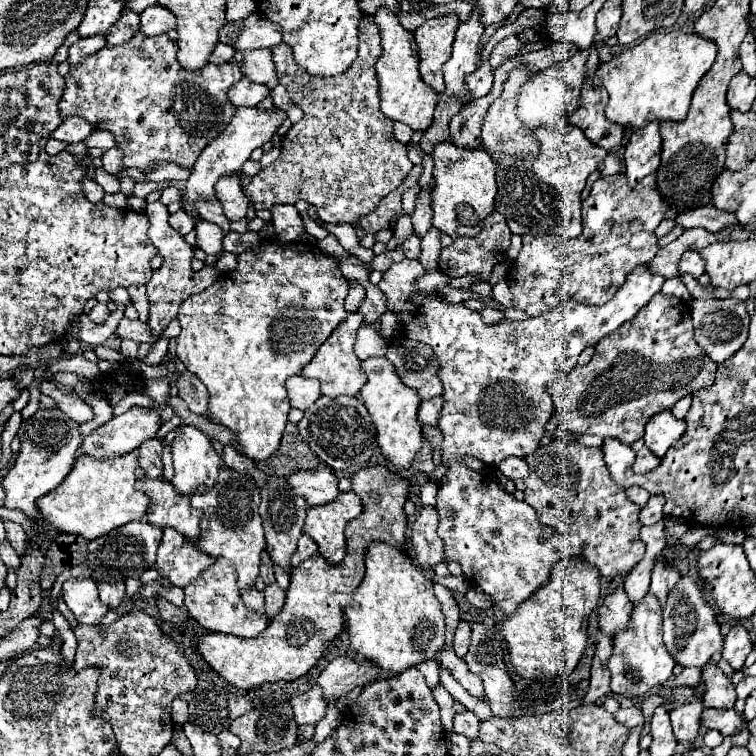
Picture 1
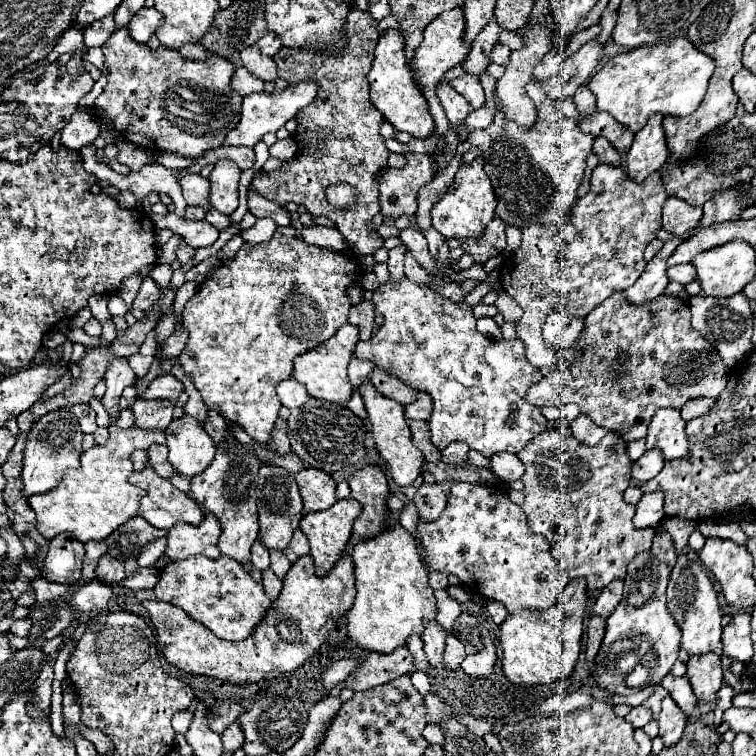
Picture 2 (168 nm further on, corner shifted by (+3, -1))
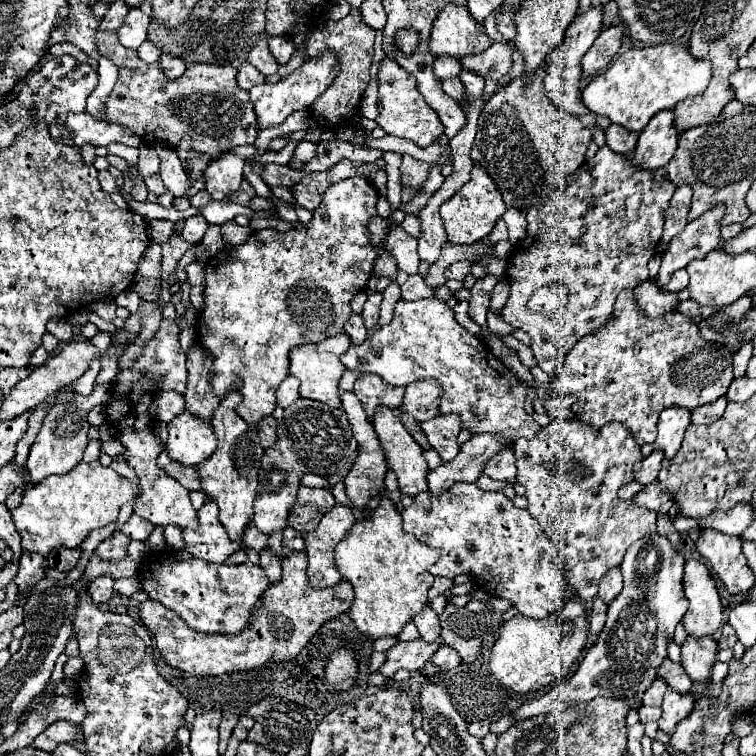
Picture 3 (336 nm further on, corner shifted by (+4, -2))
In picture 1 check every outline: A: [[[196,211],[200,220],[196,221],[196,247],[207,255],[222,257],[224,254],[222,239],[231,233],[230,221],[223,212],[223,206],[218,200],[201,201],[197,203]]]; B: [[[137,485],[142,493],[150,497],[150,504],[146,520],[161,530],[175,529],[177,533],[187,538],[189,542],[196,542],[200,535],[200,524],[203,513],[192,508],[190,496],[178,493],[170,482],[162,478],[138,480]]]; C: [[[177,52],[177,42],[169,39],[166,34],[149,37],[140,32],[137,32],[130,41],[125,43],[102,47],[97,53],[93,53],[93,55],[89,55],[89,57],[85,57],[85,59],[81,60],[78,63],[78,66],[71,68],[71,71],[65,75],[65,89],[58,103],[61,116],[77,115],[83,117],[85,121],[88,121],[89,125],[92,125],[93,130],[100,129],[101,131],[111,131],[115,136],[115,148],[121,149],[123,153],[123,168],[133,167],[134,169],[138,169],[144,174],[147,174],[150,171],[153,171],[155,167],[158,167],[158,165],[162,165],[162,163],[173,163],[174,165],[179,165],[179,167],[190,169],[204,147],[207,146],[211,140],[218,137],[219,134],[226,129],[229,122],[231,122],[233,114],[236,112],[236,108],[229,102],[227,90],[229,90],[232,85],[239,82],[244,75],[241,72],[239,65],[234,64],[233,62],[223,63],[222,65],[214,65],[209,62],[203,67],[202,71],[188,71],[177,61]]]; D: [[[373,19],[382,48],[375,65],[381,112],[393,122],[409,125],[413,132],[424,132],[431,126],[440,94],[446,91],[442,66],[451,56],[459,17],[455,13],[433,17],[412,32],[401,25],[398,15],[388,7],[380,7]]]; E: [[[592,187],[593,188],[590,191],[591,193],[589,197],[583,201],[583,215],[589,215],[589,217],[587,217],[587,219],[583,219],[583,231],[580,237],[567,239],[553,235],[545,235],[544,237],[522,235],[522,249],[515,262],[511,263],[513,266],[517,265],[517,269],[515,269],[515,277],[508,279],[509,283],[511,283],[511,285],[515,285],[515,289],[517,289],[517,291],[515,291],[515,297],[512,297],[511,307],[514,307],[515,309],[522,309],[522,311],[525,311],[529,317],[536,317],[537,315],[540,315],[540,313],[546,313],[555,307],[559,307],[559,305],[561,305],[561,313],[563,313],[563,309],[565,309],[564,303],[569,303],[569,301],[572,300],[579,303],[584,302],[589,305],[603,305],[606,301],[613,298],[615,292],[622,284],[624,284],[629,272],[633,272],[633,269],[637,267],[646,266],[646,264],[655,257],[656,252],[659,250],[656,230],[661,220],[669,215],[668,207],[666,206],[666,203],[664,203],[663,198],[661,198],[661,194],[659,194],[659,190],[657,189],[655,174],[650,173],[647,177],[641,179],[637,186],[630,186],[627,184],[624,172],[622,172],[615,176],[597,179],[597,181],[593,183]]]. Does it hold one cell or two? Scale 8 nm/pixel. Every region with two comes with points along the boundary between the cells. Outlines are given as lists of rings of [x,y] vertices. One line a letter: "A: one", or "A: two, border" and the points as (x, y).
A: two, border (200, 219), (202, 218), (216, 224), (224, 234)
B: one
C: one
D: two, border (412, 32), (414, 48), (417, 51), (420, 76), (439, 94)
E: one

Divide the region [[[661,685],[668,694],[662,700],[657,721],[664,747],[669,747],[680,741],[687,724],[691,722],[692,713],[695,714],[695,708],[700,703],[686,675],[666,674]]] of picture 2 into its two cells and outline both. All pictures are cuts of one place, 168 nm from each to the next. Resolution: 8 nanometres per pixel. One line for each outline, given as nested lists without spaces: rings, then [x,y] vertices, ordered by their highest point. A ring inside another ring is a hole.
[[[669,673],[662,679],[661,685],[666,688],[668,695],[676,701],[679,709],[682,709],[682,713],[692,718],[692,713],[695,714],[695,708],[700,703],[696,699],[696,695],[694,695],[688,677]]]
[[[666,695],[662,700],[661,710],[658,713],[659,735],[664,741],[664,747],[672,746],[680,741],[687,724],[691,718],[682,713],[676,701],[670,695]]]

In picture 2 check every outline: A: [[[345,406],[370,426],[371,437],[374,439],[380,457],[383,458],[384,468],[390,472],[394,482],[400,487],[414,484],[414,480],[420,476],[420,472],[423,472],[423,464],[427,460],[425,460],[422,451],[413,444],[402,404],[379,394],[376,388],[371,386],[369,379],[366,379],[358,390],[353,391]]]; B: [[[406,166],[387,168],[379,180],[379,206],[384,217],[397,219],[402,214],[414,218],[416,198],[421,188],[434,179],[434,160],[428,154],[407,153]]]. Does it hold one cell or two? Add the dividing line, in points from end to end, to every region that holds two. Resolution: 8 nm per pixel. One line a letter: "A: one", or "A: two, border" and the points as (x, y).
A: two, border (358, 389), (366, 410), (368, 423)
B: one

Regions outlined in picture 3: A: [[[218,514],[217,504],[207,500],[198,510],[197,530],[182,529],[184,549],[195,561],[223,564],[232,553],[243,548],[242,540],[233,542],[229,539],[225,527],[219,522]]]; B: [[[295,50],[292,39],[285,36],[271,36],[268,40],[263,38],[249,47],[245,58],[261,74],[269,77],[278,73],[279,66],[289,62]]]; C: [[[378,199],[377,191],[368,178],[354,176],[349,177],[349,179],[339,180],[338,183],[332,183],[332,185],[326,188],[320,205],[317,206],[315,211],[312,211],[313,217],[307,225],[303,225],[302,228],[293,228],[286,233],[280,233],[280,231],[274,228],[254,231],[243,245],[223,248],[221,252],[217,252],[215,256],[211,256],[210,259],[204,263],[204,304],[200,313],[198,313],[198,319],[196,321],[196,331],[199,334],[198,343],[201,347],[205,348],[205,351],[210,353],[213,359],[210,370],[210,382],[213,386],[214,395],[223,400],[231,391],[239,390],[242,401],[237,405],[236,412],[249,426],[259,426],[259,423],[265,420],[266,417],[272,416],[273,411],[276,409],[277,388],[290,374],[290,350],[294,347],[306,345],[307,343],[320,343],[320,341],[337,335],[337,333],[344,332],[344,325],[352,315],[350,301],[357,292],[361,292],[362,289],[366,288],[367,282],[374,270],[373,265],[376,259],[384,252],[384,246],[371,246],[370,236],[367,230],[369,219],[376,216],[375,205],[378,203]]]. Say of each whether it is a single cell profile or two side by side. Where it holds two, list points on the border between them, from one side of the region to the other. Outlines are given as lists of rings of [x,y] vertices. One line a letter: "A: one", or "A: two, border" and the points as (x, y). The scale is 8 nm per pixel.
A: one
B: two, border (267, 40), (267, 48), (270, 54), (280, 65)
C: one

